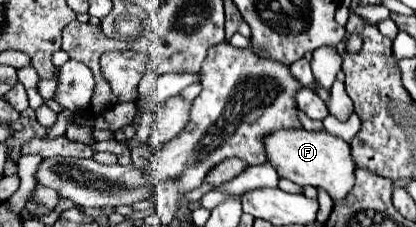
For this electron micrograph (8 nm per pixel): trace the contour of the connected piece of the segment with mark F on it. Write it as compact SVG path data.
M292 129L292 131L276 131L266 137L266 151L268 161L278 167L280 175L306 187L312 185L316 189L324 189L334 201L344 199L350 195L354 187L354 171L356 163L350 151L350 145L330 135L328 131L306 131L306 129Z

